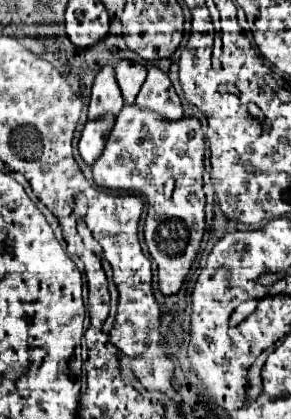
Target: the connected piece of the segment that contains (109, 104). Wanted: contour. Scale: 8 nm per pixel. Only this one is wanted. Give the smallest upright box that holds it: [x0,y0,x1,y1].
[89,66,123,118]

